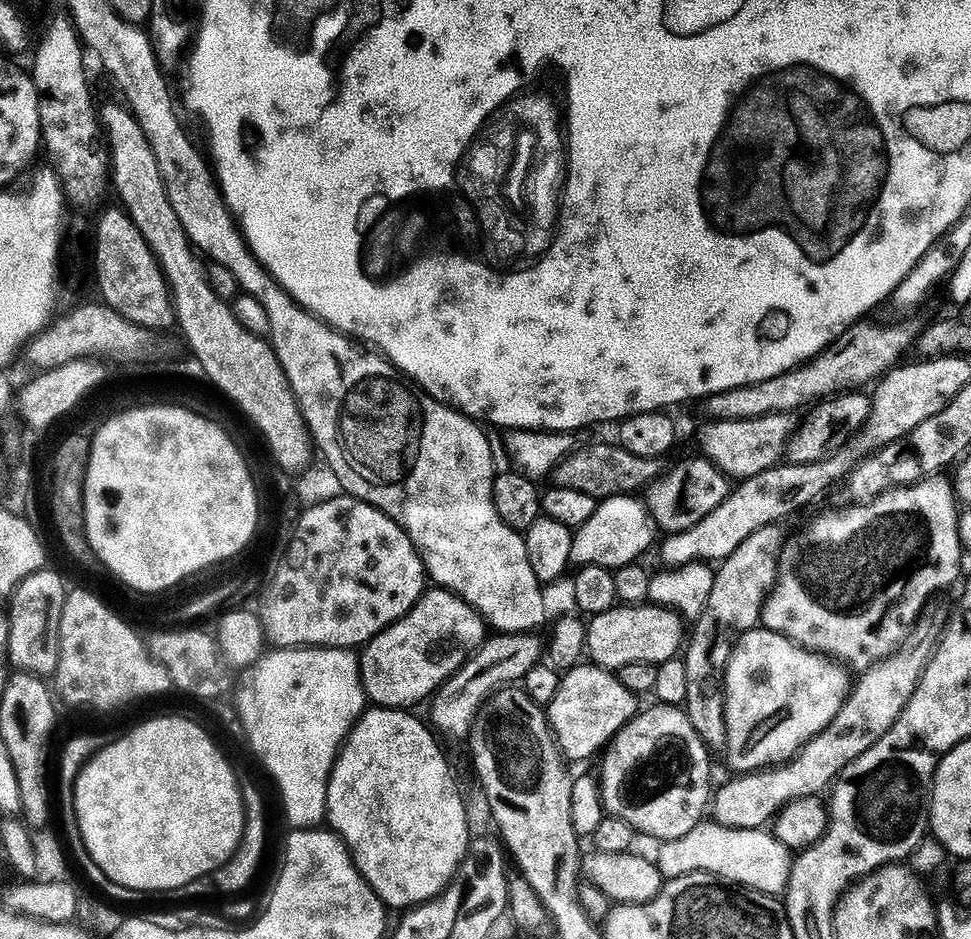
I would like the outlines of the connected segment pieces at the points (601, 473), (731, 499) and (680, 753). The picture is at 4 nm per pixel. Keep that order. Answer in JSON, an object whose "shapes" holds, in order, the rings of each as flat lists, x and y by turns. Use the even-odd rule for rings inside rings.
{"shapes":[[[619,443,592,444,589,448,577,447,552,473,550,480,555,487,566,490,582,490,582,494,590,494,598,502,609,500,615,496,630,496,647,489,649,485,660,479,662,475,661,461,650,458,638,458,638,454,630,454,630,450,620,447]],[[826,456,823,460,810,464,779,464,762,474,754,475,748,480,741,481,728,496,726,502,708,515,698,524,688,531,677,532,665,537,661,541,660,556,665,567,680,567,692,563,718,564,727,560,734,550,750,538,760,529,777,525,778,521,792,515,794,512,806,507,814,500,818,499,826,490,830,489,836,482,843,481,842,462,838,458]],[[656,704,653,708,645,707,637,712,636,717,608,744,606,751,603,753,604,765,598,771,598,783,600,785,600,803,604,805,604,811,608,816,616,816,622,822,630,825,641,837,649,836,655,842,667,842,669,840,681,840,690,830,694,830,705,819,710,805,714,799,714,783,712,784,712,760,710,749,702,742,698,730,694,730,694,722,690,722,687,712,683,707,672,704]]]}

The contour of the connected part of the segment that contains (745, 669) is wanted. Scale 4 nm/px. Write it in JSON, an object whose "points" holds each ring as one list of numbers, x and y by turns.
{"points":[[757,626,737,639,724,675,728,764,736,774,751,774,788,763,797,752,834,722,850,695,849,673,829,657,809,652,790,638]]}

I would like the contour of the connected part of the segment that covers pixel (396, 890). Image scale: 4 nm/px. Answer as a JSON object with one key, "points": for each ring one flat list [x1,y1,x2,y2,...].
{"points":[[369,707,364,715,356,721,355,728,352,729,347,740,344,741,344,746,340,749,340,755,336,758,336,764,332,768,332,777,328,783,327,823,330,825,331,831,335,832,347,844,353,860,356,861,357,868,364,876,364,881,376,891,378,898,389,910,417,908,419,904,425,904,427,900,433,900,439,892,444,891,456,877,460,863,464,861,464,856,468,852,468,845,474,839,474,833,468,829,468,808,464,805,463,798,460,797,460,788,456,785,456,776,452,773,452,768,448,765,443,750,440,749,441,741,437,739,433,729,425,721,424,725,418,717,412,715,416,714,399,708]]}

